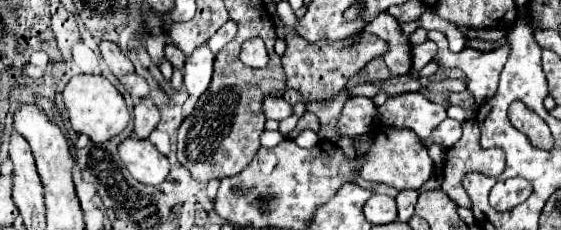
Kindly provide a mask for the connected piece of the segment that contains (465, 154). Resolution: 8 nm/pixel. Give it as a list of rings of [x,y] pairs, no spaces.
[[[475,121],[463,123],[463,137],[457,145],[449,147],[443,165],[443,185],[441,189],[459,205],[471,207],[471,201],[461,187],[461,179],[467,173],[485,173],[497,177],[505,169],[505,153],[501,149],[479,149],[479,127]]]

